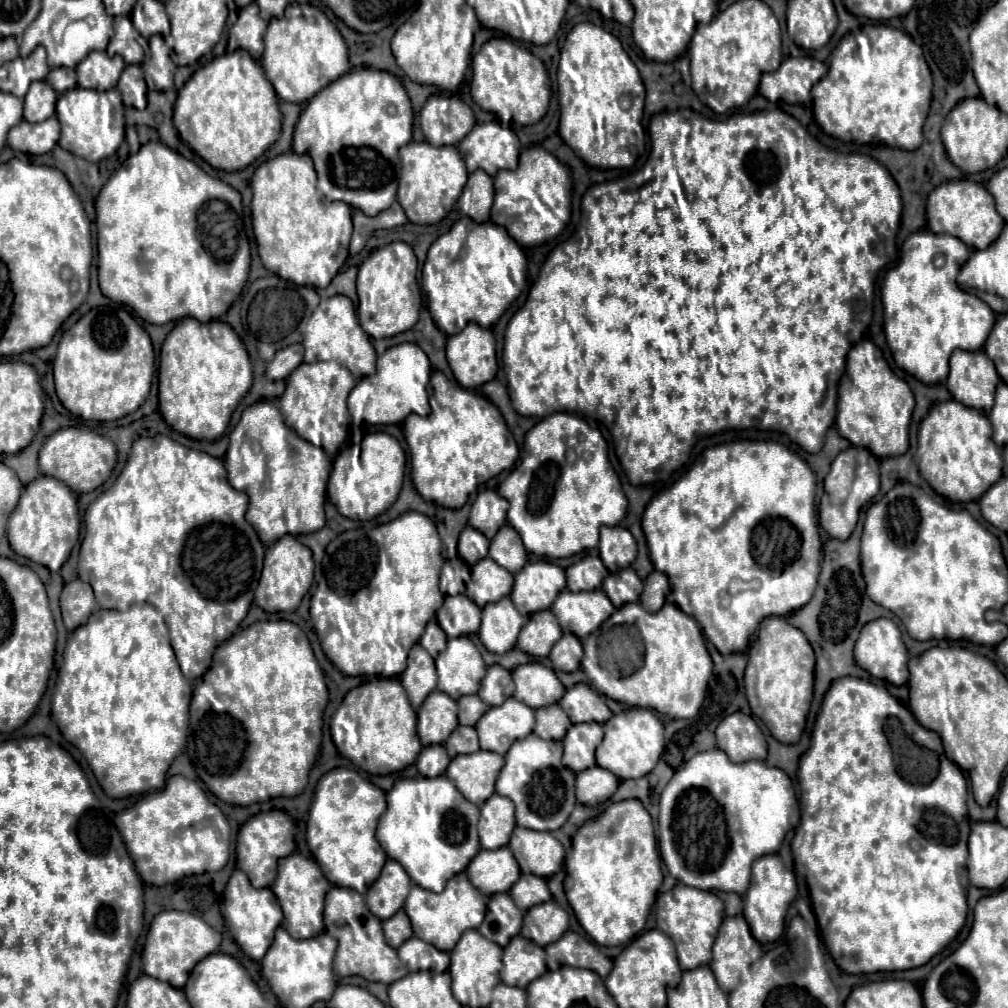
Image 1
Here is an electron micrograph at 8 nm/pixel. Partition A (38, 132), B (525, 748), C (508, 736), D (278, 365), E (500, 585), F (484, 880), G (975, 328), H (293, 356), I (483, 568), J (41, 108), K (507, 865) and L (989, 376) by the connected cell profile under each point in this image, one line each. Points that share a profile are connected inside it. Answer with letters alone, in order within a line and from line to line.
A
B
C
D H
E I
F K
G
J
L

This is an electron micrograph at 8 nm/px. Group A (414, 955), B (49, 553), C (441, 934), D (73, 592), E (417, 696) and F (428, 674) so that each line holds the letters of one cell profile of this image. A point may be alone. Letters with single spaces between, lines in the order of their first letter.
A
B
C
D
E F

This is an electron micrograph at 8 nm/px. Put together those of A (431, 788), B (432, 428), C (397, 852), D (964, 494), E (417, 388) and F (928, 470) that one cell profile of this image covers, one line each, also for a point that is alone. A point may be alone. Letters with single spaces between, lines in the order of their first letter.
A C
B
D F
E

